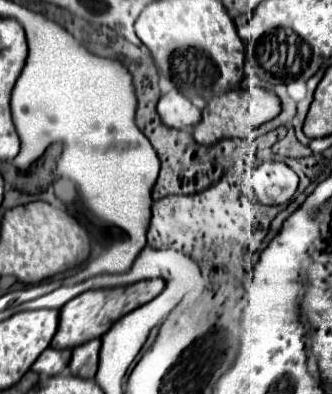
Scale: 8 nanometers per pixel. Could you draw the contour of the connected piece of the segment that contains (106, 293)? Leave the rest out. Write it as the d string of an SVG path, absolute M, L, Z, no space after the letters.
M148 279L148 281L138 281L128 287L118 287L118 289L90 289L84 291L82 295L70 299L62 309L60 309L60 321L58 321L58 331L52 337L50 347L54 349L72 349L76 345L82 345L90 339L98 339L110 329L114 321L118 321L122 315L130 313L132 309L152 301L158 293L164 289L164 279Z

